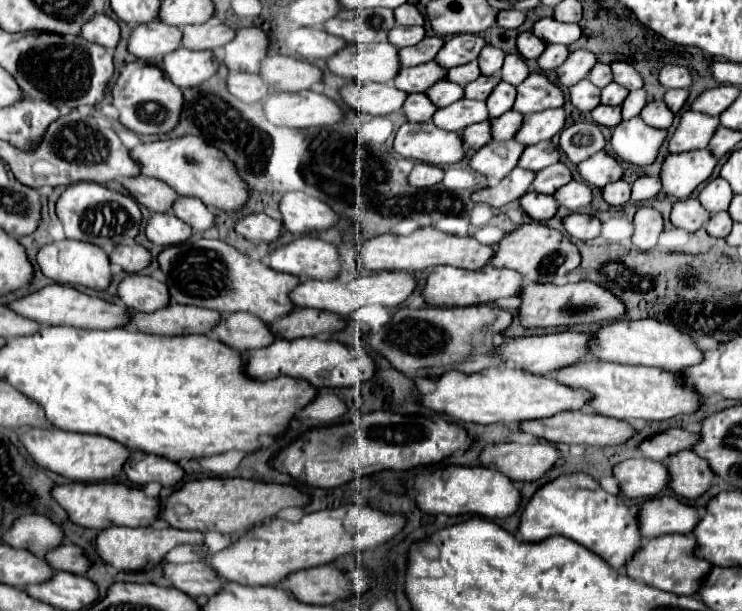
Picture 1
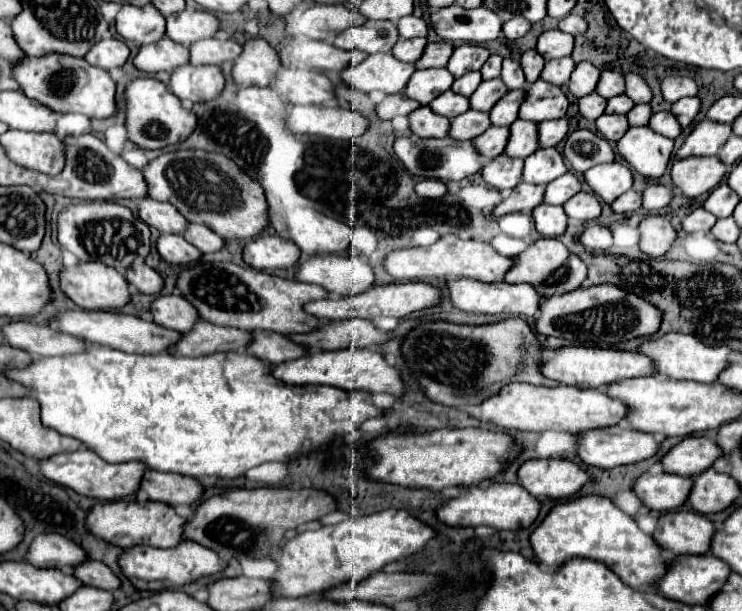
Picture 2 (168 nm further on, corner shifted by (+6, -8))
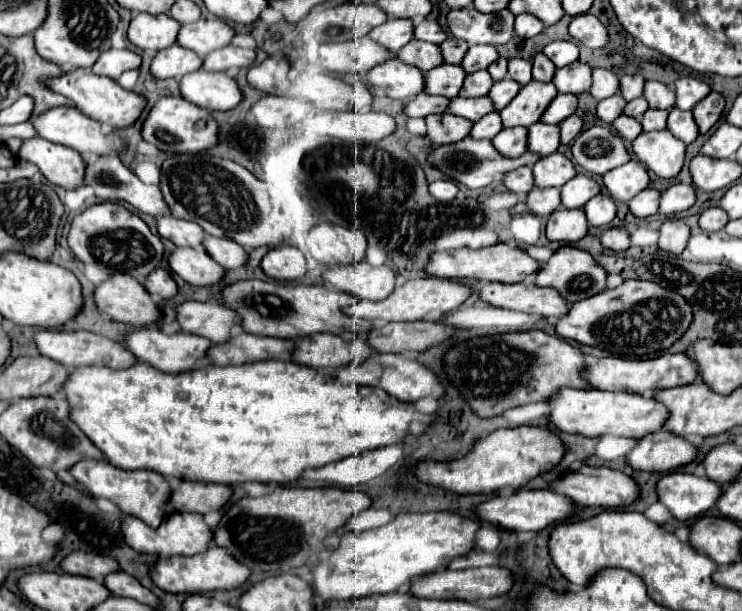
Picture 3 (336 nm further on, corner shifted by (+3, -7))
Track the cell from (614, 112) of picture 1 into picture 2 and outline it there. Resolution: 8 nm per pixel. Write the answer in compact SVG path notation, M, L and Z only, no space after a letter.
M602 114L600 118L596 118L596 128L598 132L606 138L606 140L620 140L622 134L626 132L628 128L628 120L626 116L608 116L608 114Z

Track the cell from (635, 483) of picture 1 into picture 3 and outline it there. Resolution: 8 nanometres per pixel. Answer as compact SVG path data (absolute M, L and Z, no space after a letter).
M669 473L657 483L659 501L669 507L675 519L689 521L715 509L721 485L691 473Z

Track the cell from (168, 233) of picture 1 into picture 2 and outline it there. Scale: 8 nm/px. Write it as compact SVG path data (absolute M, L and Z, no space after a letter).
M160 234L156 240L158 254L170 264L190 264L200 258L200 250L184 240L182 234Z

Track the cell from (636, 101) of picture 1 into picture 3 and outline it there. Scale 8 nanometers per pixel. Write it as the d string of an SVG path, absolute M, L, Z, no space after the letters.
M649 109L643 117L641 117L641 125L643 131L661 131L667 127L667 111L657 111L657 109Z

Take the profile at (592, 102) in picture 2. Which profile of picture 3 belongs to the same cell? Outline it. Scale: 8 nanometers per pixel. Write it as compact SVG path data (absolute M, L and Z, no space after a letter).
M613 95L609 99L603 99L597 105L597 117L605 123L613 123L619 115L623 115L625 105L627 105L627 101L621 95Z

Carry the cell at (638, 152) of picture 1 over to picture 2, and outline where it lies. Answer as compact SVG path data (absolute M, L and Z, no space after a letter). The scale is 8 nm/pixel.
M646 126L628 128L618 140L618 154L622 160L646 178L658 178L664 174L672 148L674 140L664 138Z

